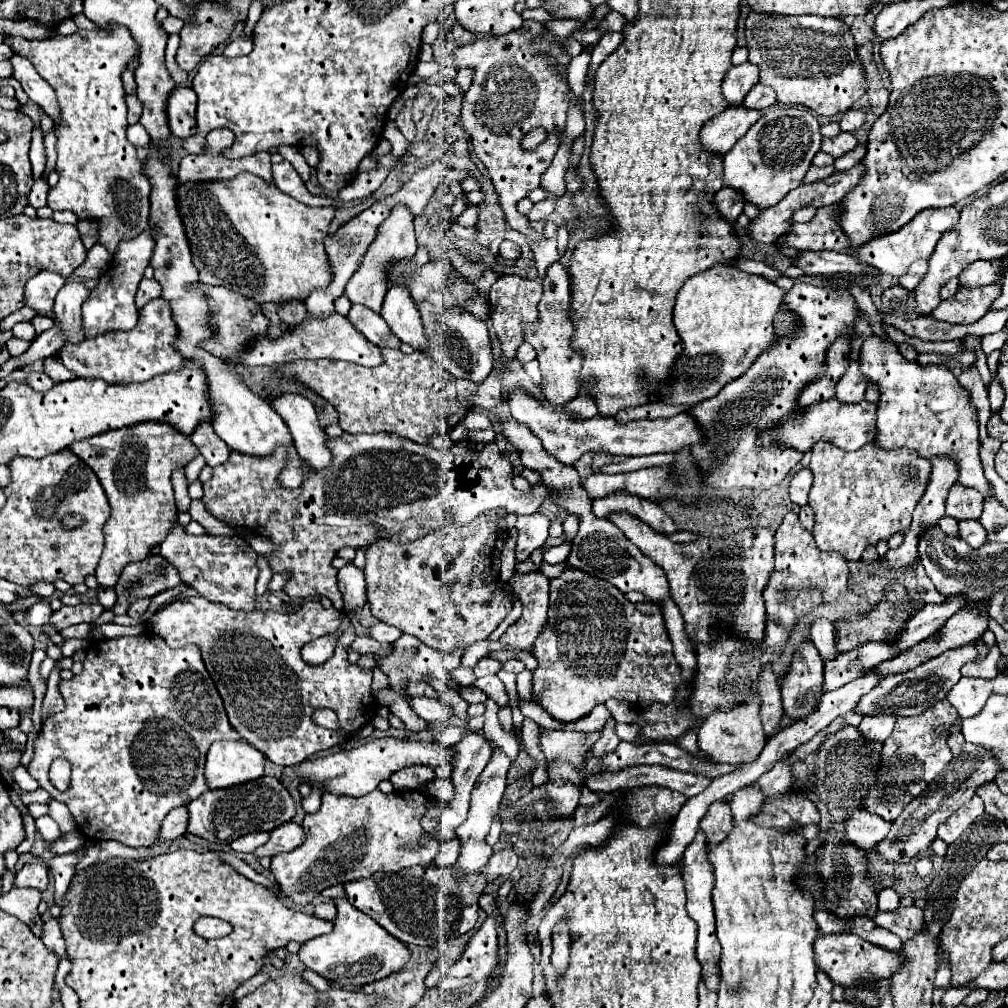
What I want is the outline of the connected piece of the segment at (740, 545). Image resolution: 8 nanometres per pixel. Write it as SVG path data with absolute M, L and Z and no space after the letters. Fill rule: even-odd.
M609 513L607 517L623 531L623 535L631 543L635 543L643 551L643 555L647 555L651 561L655 561L657 565L663 567L663 571L669 579L671 599L675 601L675 605L679 607L679 611L685 619L685 633L687 633L693 647L699 643L707 643L707 645L715 643L715 639L711 635L713 629L723 629L731 637L747 639L753 643L763 641L763 635L765 635L763 587L767 585L767 579L773 571L773 555L775 555L775 531L773 529L769 529L769 527L755 527L755 529L747 527L747 529L739 529L739 533L731 533L731 535L717 537L717 539L701 537L701 539L691 541L691 543L673 543L671 539L657 533L649 525L641 523L639 519L631 517L629 513ZM739 605L743 605L743 613L737 613Z

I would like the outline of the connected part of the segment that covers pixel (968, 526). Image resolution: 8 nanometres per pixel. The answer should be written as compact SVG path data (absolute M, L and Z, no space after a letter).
M961 520L958 525L960 538L965 539L971 547L981 547L987 541L987 533L978 520Z

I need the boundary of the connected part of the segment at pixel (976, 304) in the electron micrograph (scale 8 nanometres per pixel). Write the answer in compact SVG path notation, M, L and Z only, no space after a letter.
M991 283L977 289L959 287L955 297L941 301L939 307L931 313L931 317L955 325L969 325L979 321L991 307L991 301L999 297L999 283Z

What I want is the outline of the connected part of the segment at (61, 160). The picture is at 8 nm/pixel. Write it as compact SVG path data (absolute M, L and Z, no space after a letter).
M115 27L115 31L93 29L93 31L77 31L75 35L63 37L55 35L41 41L27 41L23 37L5 35L3 43L7 43L13 53L19 53L31 59L35 71L55 89L59 105L61 105L61 125L55 127L57 133L57 173L59 183L49 189L47 205L53 211L69 209L79 219L91 219L99 225L99 243L115 255L119 243L123 239L131 239L149 227L149 193L151 185L143 175L143 165L137 159L135 147L127 141L127 107L125 107L125 91L121 83L121 73L127 67L129 59L135 59L137 43L125 27Z

